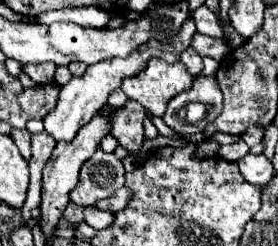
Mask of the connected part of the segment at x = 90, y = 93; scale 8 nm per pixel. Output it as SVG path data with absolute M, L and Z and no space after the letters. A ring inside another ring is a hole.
M193 18L187 26L183 26L183 30L171 38L171 42L163 42L167 48L159 48L159 42L149 42L147 46L143 46L143 50L135 50L135 54L131 54L131 58L113 58L113 60L107 60L107 62L97 62L93 66L87 68L87 72L79 78L71 78L63 88L61 88L61 94L59 94L59 102L57 106L43 118L43 124L45 124L45 132L55 138L57 142L71 142L75 138L75 134L79 132L81 126L85 126L97 112L99 108L103 108L107 104L107 96L109 92L113 92L115 88L121 86L121 80L125 76L131 76L131 74L139 74L139 70L143 70L145 62L149 58L161 58L165 62L177 62L179 60L179 54L191 44L191 38L195 34L195 24L193 24Z

